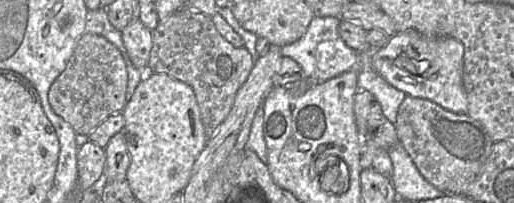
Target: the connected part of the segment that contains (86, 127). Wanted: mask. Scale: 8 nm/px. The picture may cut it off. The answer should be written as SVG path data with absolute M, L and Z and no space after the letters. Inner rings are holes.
M85 33L79 40L65 70L56 78L49 89L49 104L54 112L69 123L76 134L89 136L109 116L122 112L128 84L126 63L118 48L106 38Z

